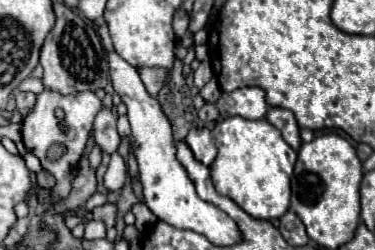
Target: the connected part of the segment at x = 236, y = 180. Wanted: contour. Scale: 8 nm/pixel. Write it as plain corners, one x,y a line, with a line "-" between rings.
239,116
219,120
213,128
213,138
219,150
211,164
211,178
217,194
231,198
253,218
281,218
289,208
289,176
293,174
298,150
293,150
267,120
245,120

